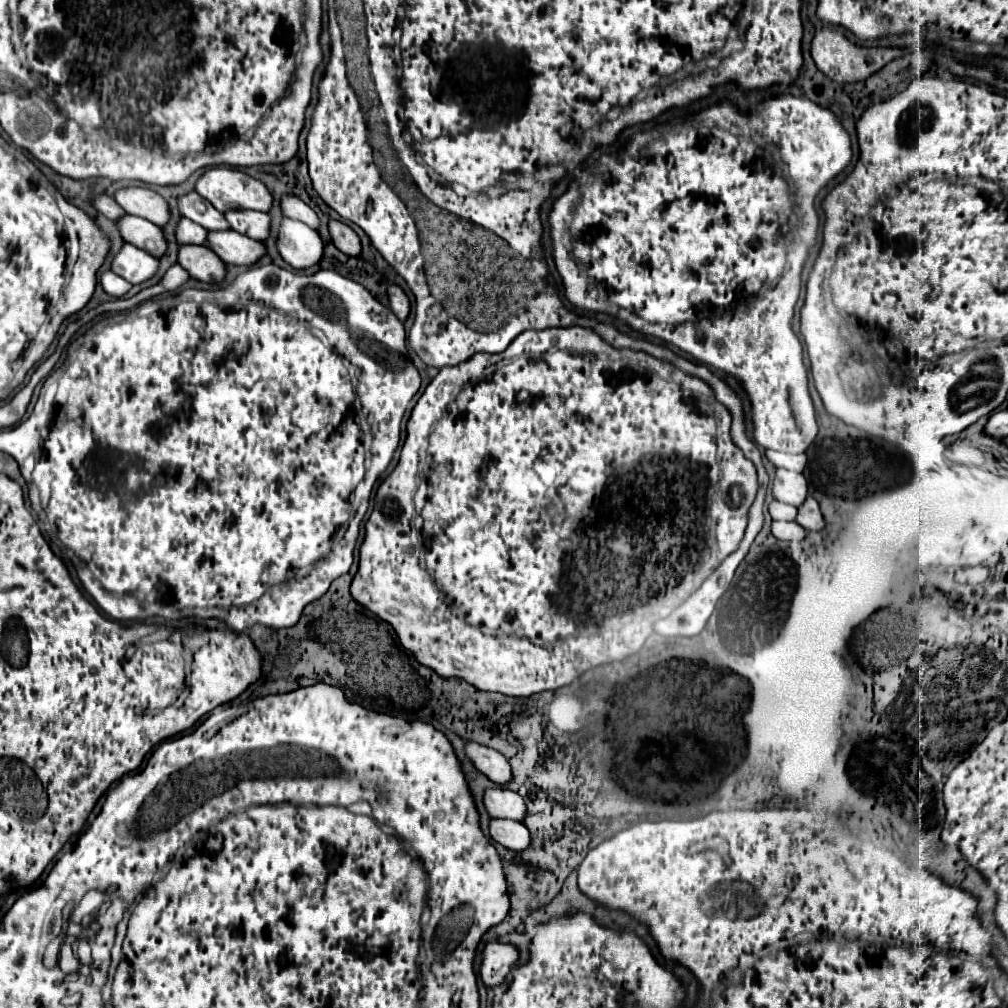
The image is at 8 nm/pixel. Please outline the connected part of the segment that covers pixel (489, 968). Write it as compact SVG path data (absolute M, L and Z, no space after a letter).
M491 941L485 945L483 963L481 963L481 979L487 987L503 985L507 975L519 961L519 949L511 943Z

